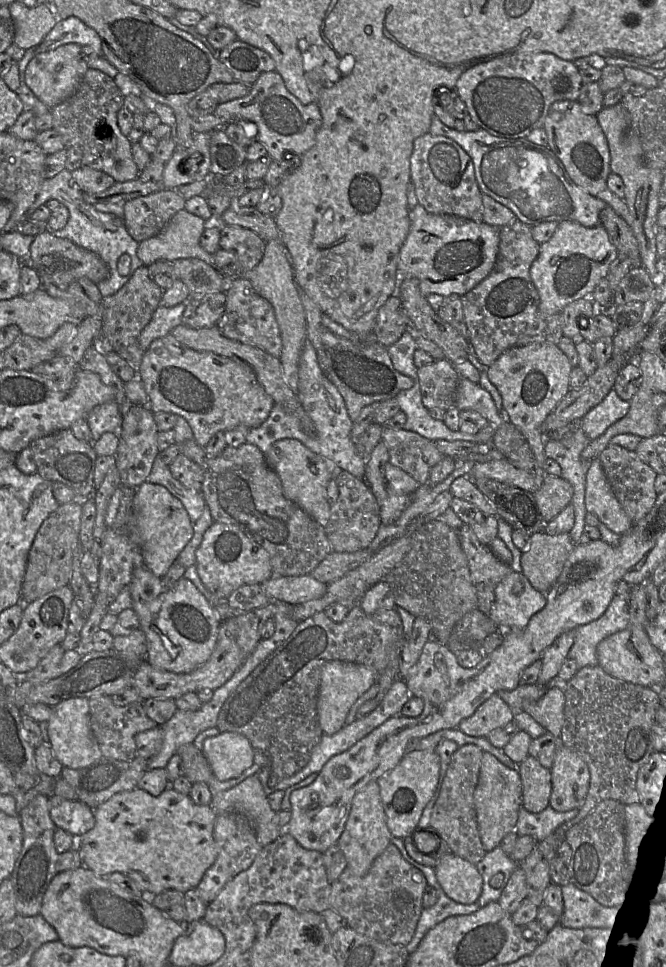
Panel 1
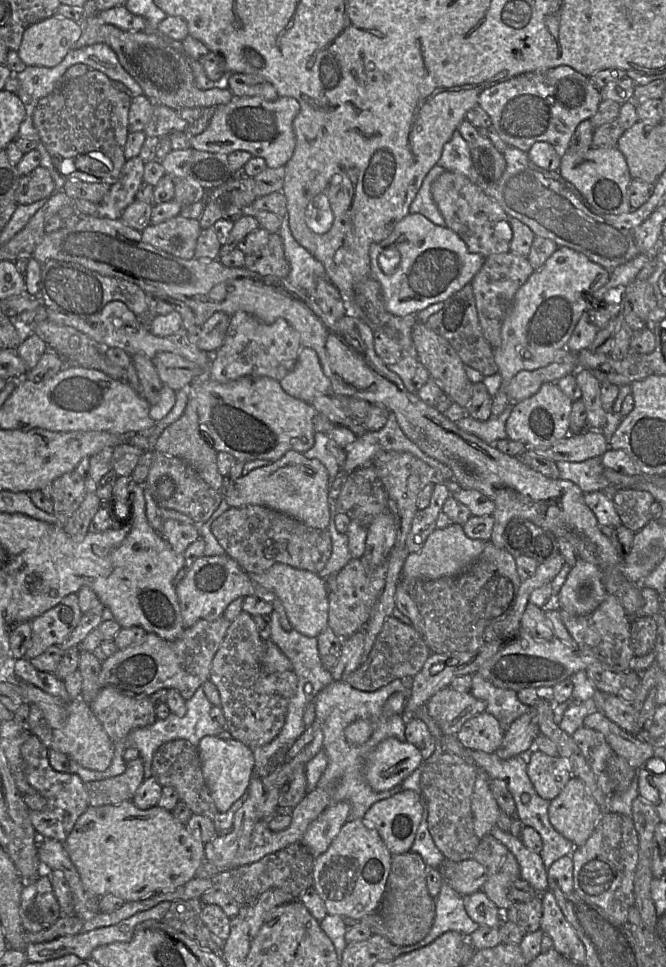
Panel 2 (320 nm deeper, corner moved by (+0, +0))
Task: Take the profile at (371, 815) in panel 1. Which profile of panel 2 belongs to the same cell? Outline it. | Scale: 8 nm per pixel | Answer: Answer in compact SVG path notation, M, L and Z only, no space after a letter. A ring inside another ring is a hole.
M348 819L328 849L314 859L313 887L331 915L361 920L378 910L390 873L392 854L363 819Z

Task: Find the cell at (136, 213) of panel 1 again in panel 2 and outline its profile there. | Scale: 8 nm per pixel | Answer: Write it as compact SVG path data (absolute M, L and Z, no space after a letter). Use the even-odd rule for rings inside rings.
M180 214L156 225L150 224L142 231L142 235L145 242L156 248L179 258L193 259L195 258L198 238L202 230L203 228L198 219L185 218Z

